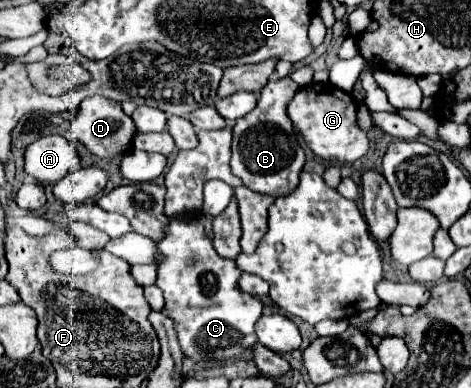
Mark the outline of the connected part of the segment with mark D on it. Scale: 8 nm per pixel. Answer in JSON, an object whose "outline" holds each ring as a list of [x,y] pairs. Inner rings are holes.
{"outline":[[[89,96],[81,102],[79,110],[77,110],[77,116],[75,120],[71,122],[71,128],[69,128],[75,138],[85,144],[85,148],[99,156],[99,158],[113,158],[117,154],[123,154],[123,150],[127,150],[131,146],[131,138],[135,136],[135,124],[131,122],[131,118],[123,112],[121,104],[119,102],[113,102],[113,100],[107,100],[103,96]]]}

